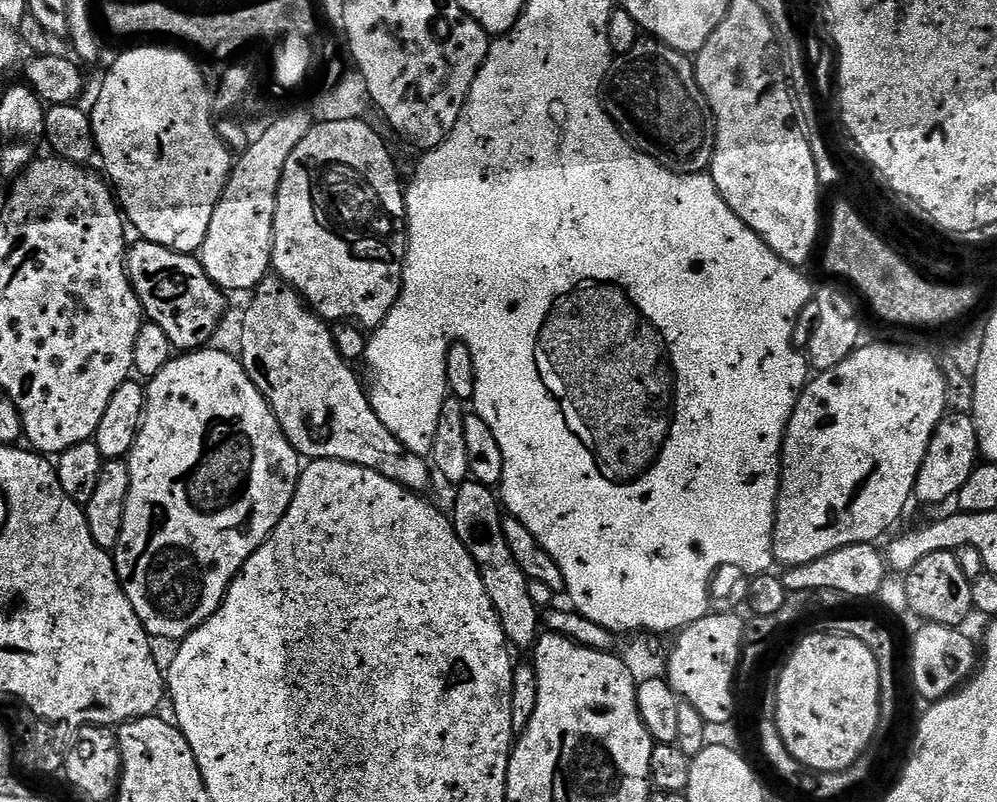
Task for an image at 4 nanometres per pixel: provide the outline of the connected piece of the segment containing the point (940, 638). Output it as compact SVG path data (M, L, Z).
M927 622L919 625L912 640L912 680L925 696L925 701L935 702L951 696L957 688L968 683L978 667L978 648L960 628L947 628L941 624Z

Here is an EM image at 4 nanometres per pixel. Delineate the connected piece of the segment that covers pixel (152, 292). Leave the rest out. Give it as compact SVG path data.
M137 239L136 245L127 249L124 257L124 265L128 271L128 277L132 283L132 289L140 303L140 310L151 323L162 326L166 338L170 338L173 349L195 350L203 348L209 343L208 340L220 328L224 320L224 311L228 308L229 297L220 291L220 287L206 274L199 259L187 252L175 252L166 246L158 246L149 240Z

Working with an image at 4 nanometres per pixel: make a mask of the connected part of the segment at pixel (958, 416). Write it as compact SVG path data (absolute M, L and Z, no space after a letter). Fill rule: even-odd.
M949 411L938 422L934 434L930 438L930 446L926 450L926 458L922 458L922 470L918 470L915 499L924 504L944 504L951 501L966 486L966 478L976 469L980 456L978 430L974 426L971 415L967 411Z

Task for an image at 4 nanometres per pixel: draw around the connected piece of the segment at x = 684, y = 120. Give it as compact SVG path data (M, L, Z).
M655 38L641 39L639 44L634 46L634 50L630 50L626 54L616 56L613 59L611 68L608 69L607 76L604 77L602 85L602 99L604 101L604 109L608 112L608 117L620 127L620 131L636 145L640 151L645 152L647 156L653 156L659 164L664 164L666 170L677 172L679 176L695 176L704 174L711 169L712 155L716 149L716 120L712 116L712 108L708 104L708 100L702 94L702 90L696 81L696 69L693 61L689 59L685 53L676 52L668 44L662 44Z

